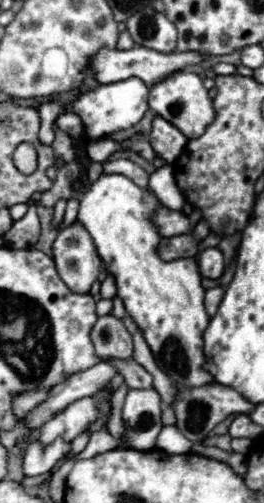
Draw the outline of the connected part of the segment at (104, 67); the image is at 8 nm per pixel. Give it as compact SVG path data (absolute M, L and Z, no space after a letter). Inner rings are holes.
M135 46L131 50L111 50L111 48L103 48L99 50L97 56L93 56L91 60L91 70L95 72L97 80L101 84L111 84L111 82L119 82L119 80L127 80L127 78L141 78L147 86L157 84L159 80L167 78L169 74L183 70L187 64L199 64L201 60L205 60L207 56L201 52L171 52L171 54L159 54L155 50L143 48L143 46Z

